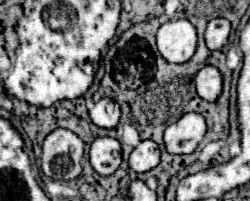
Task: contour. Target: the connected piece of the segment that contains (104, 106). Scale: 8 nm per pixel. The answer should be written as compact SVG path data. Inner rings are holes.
M102 98L90 106L88 114L96 126L114 128L120 120L120 106L112 98Z

